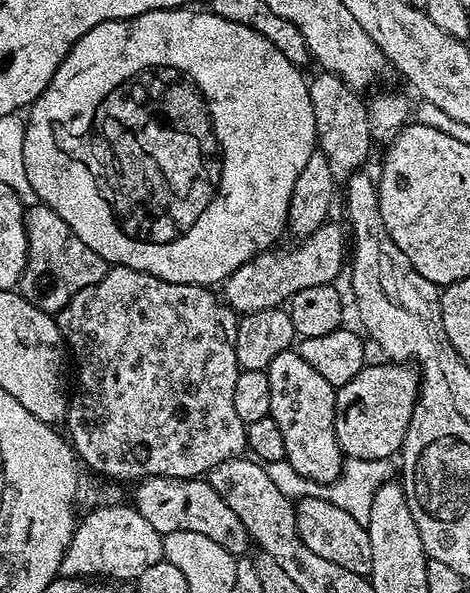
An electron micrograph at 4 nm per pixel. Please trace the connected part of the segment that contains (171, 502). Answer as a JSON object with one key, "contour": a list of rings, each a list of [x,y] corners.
{"contour":[[[147,477],[136,482],[132,504],[162,535],[173,531],[195,531],[210,536],[234,555],[248,554],[251,549],[249,532],[239,523],[239,515],[227,507],[208,480],[187,477]]]}

